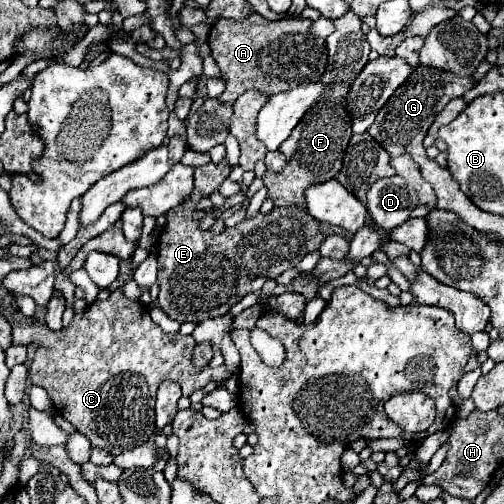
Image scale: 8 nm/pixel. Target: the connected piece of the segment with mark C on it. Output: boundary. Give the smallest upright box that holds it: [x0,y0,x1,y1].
[12,289,228,455]

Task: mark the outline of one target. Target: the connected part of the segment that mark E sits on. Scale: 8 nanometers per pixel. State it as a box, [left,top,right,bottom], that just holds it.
[158,161,324,323]

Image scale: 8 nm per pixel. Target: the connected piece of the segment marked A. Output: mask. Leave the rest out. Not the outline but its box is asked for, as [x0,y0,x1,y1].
[208,13,328,105]

